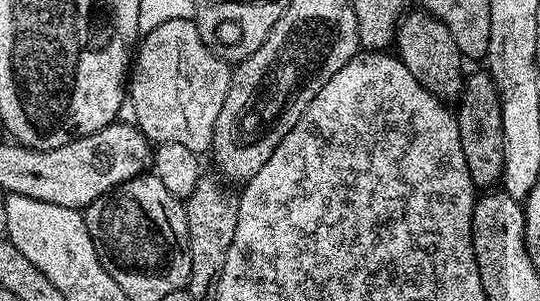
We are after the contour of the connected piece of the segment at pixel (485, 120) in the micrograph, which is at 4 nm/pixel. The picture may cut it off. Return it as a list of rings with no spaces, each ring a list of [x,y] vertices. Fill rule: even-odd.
[[[480,68],[467,75],[458,99],[460,110],[455,111],[462,153],[466,156],[466,168],[470,168],[470,180],[477,188],[492,188],[500,182],[504,167],[504,141],[502,140],[502,112],[500,97],[494,80],[487,69]]]

